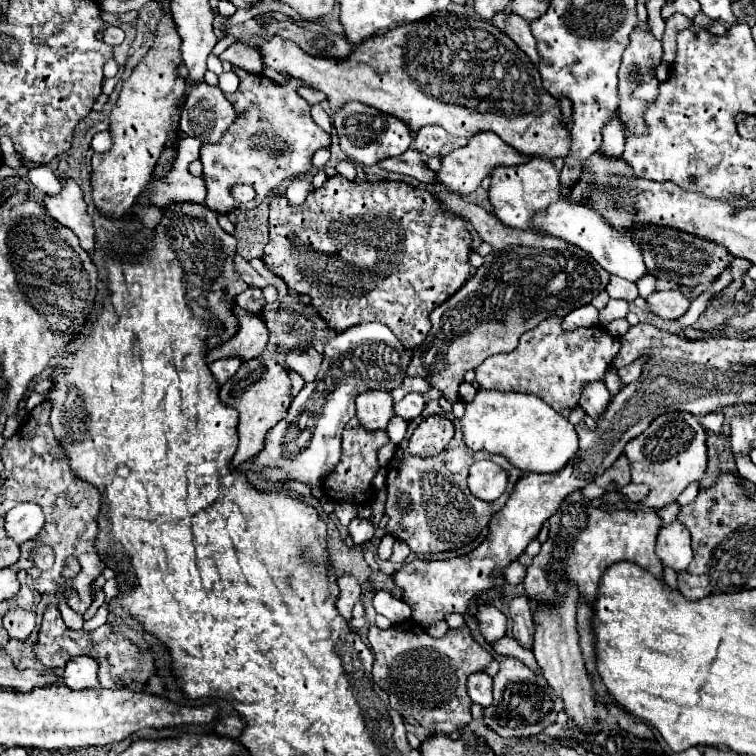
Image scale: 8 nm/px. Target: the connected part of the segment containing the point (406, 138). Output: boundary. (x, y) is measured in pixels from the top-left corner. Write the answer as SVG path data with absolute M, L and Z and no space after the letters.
M358 101L346 103L342 109L334 111L332 123L338 131L342 151L352 161L358 161L362 165L374 165L386 157L398 157L412 143L412 129L402 119L396 119L394 115L384 115L384 111L378 111L370 105L358 103Z

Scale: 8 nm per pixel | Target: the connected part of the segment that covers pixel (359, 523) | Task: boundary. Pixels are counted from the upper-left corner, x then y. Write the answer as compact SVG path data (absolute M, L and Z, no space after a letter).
M354 517L348 525L348 533L350 537L354 539L356 545L362 545L362 543L368 543L374 535L374 525L370 523L370 519L360 519L360 517Z

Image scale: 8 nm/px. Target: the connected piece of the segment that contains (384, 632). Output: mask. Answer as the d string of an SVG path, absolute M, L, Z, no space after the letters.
M416 621L394 623L388 629L372 625L366 633L374 649L374 681L390 697L390 707L396 709L406 723L422 725L432 733L450 735L472 721L470 699L466 693L468 675L482 671L492 655L480 647L466 625L448 629L444 637L430 637Z

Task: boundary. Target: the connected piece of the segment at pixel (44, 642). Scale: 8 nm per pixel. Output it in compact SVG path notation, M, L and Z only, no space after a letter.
M48 607L44 613L44 621L38 633L38 643L34 645L36 657L42 661L42 665L56 669L56 667L66 667L66 663L72 657L78 655L92 655L98 665L100 665L100 685L110 689L118 685L126 685L130 691L144 691L144 683L154 675L154 659L152 651L140 651L136 645L126 641L122 635L114 633L112 627L102 625L100 629L86 633L86 631L72 631L64 625L58 607Z

